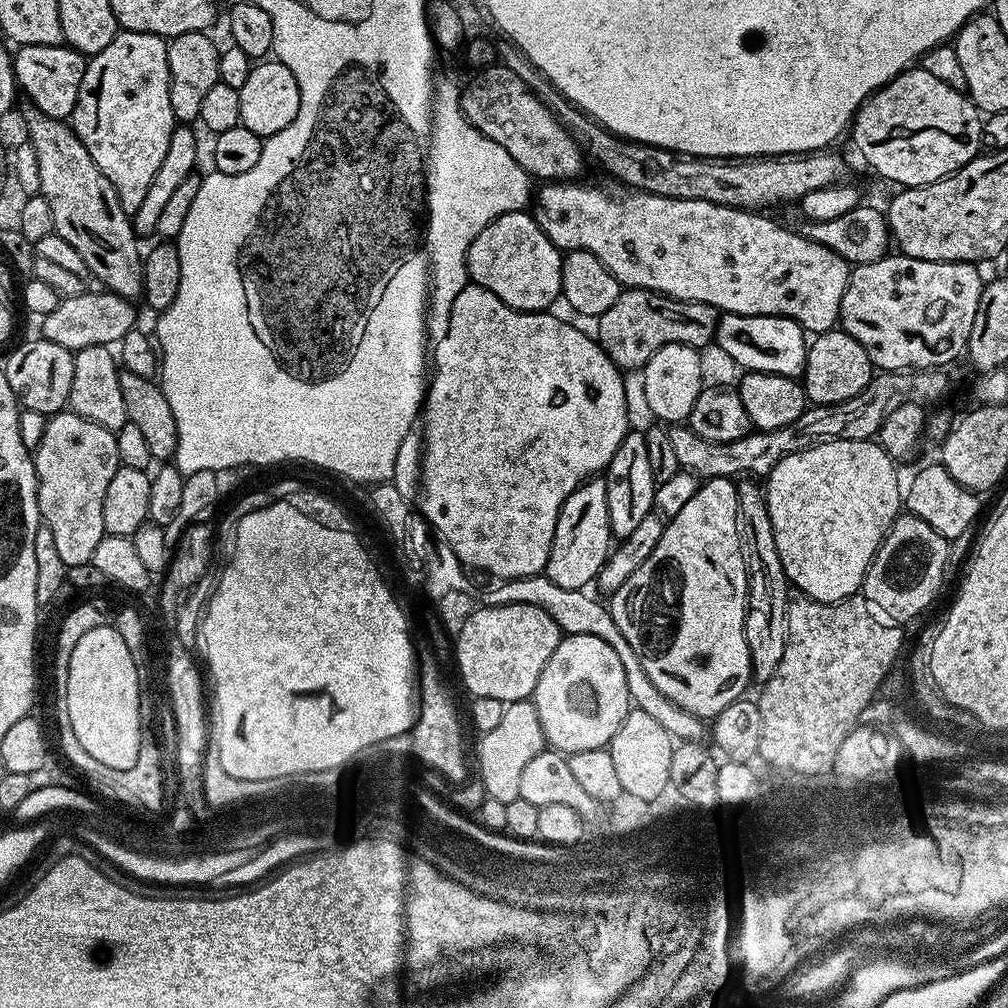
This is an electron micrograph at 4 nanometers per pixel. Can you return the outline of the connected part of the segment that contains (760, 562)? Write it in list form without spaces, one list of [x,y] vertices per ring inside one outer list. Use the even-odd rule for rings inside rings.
[[[744,478],[736,484],[738,494],[738,542],[742,546],[742,558],[748,571],[748,606],[744,610],[744,633],[746,646],[750,650],[752,663],[752,680],[763,686],[778,670],[778,662],[782,662],[782,650],[786,650],[788,627],[786,626],[786,606],[790,595],[790,585],[786,578],[786,570],[782,570],[782,558],[778,558],[778,546],[774,546],[774,526],[770,526],[768,501],[761,485],[751,479]]]

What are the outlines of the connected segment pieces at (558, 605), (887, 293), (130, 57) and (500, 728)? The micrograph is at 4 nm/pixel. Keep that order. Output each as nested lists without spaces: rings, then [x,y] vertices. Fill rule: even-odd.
[[[546,575],[523,576],[506,580],[495,585],[497,588],[489,594],[487,603],[495,606],[498,604],[529,604],[538,606],[538,610],[546,610],[550,618],[560,627],[564,636],[577,636],[578,634],[590,634],[594,638],[602,638],[613,647],[615,654],[621,659],[622,670],[625,671],[627,692],[631,703],[655,718],[661,723],[662,728],[670,733],[677,741],[701,741],[706,734],[706,726],[701,717],[682,710],[676,703],[670,702],[668,698],[646,677],[634,648],[630,646],[626,638],[622,637],[622,630],[618,630],[618,622],[614,622],[612,609],[607,603],[595,600],[588,590],[565,590],[562,586],[550,582]]]
[[[889,254],[883,256],[878,262],[870,262],[869,264],[857,264],[851,269],[848,285],[846,286],[846,294],[842,294],[842,302],[840,303],[840,319],[839,327],[844,330],[851,338],[859,343],[869,354],[870,362],[873,369],[883,370],[884,372],[904,372],[905,370],[940,370],[951,360],[956,360],[965,355],[968,347],[968,339],[970,338],[970,326],[974,326],[974,314],[978,314],[978,302],[980,296],[984,293],[985,281],[980,280],[980,272],[975,263],[961,264],[943,264],[942,262],[930,262],[929,260],[919,260],[918,258],[910,258],[909,256],[901,256],[899,254]]]
[[[145,32],[116,33],[114,42],[106,46],[97,56],[88,60],[82,74],[82,86],[78,90],[78,102],[70,117],[70,127],[90,152],[98,169],[110,180],[118,194],[122,210],[133,217],[146,199],[150,182],[166,158],[166,146],[170,146],[170,134],[178,126],[174,110],[170,110],[170,66],[168,65],[168,40],[163,36]]]
[[[528,700],[509,703],[502,714],[502,722],[498,722],[494,730],[483,733],[479,739],[480,770],[478,770],[478,777],[485,783],[487,795],[503,804],[520,798],[518,782],[522,779],[522,770],[530,763],[530,758],[534,758],[546,748],[542,722],[538,720],[535,703]]]

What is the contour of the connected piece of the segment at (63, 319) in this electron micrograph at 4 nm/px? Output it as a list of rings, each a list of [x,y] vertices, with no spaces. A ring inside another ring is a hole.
[[[109,290],[102,294],[84,291],[80,296],[65,296],[58,306],[54,306],[54,310],[50,310],[50,314],[39,321],[39,335],[71,350],[99,344],[116,346],[127,332],[137,327],[134,305],[131,299]]]

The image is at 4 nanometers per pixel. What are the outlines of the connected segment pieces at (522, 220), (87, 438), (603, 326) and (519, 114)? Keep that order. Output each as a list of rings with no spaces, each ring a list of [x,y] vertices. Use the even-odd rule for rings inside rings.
[[[527,211],[502,214],[489,222],[476,235],[468,251],[468,278],[471,283],[498,294],[506,306],[517,308],[520,312],[543,312],[551,309],[555,300],[561,299],[562,286],[562,252],[552,245],[550,238],[536,225],[535,215]]]
[[[71,410],[48,416],[46,434],[34,454],[36,461],[36,493],[43,527],[54,534],[54,546],[65,569],[91,564],[94,549],[106,534],[102,522],[102,502],[106,502],[106,486],[121,467],[117,433],[90,422]]]
[[[624,288],[618,302],[606,310],[606,314],[598,317],[600,324],[595,335],[598,343],[604,349],[617,368],[643,369],[649,358],[658,349],[667,344],[689,344],[694,349],[704,350],[716,339],[717,309],[710,304],[675,300],[660,292],[651,292],[641,288]],[[600,335],[600,336],[599,336]]]
[[[493,66],[485,68],[475,73],[476,77],[469,82],[460,92],[460,108],[464,111],[464,116],[474,125],[486,138],[498,142],[518,166],[527,172],[529,177],[535,178],[540,182],[555,182],[557,180],[575,181],[576,176],[586,165],[586,157],[577,140],[562,126],[562,122],[557,118],[549,108],[547,108],[540,99],[530,91],[526,82],[514,74],[514,70],[503,66]]]

